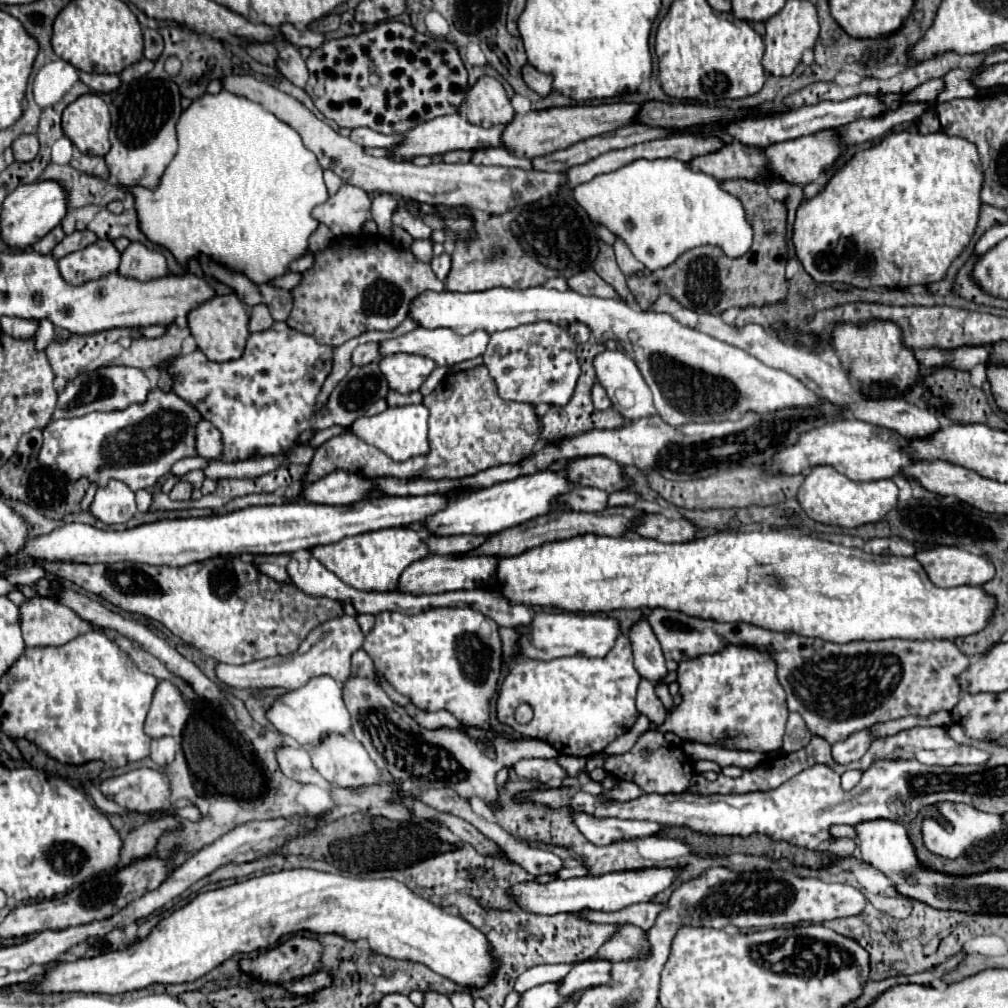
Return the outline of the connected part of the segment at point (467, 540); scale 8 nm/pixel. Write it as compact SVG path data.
M469 534L445 536L445 538L429 536L427 544L433 554L467 554L487 540L489 540L489 536L469 536Z

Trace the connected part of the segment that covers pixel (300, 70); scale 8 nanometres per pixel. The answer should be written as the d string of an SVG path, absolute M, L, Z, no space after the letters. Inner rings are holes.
M293 44L281 46L275 66L277 66L277 70L279 70L289 82L293 82L295 86L301 86L301 88L305 86L309 74L307 74L305 60L303 60L299 48L295 48Z

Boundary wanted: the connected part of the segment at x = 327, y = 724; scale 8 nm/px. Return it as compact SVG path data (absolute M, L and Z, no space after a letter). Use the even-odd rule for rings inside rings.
M329 676L321 678L311 678L305 686L297 690L289 690L283 696L279 696L269 708L267 708L267 720L283 734L299 742L301 746L305 744L319 744L323 736L331 732L347 734L351 730L351 718L349 712L343 704L343 692L341 684L335 682Z

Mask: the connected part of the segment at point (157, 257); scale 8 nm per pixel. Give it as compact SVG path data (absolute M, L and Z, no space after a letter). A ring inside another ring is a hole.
M131 242L121 254L117 272L125 278L153 280L167 274L167 262L161 252L149 250L141 242Z

